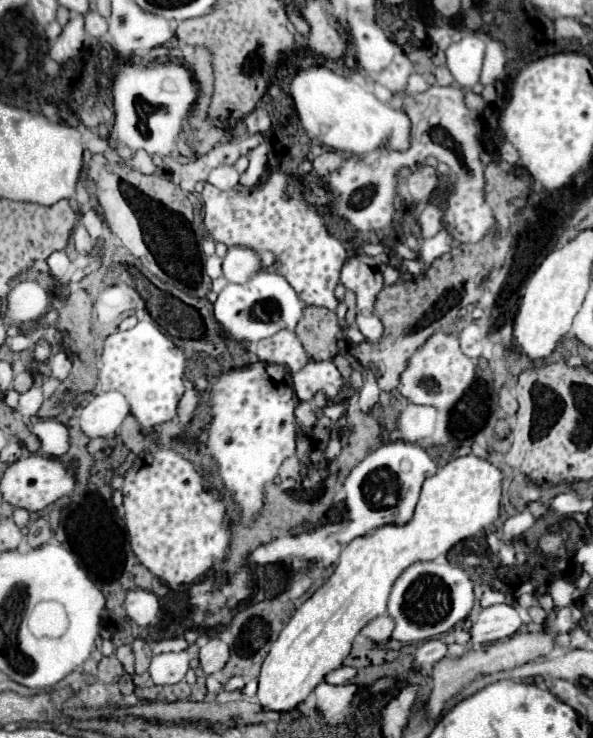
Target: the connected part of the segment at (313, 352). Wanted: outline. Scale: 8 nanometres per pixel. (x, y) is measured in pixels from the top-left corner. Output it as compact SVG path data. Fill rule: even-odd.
M306 306L304 316L296 326L296 334L310 360L332 360L340 352L338 338L342 338L342 330L336 314L326 308Z

